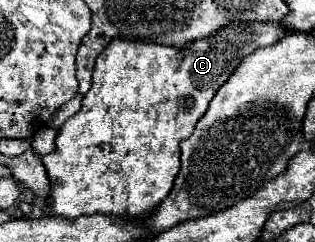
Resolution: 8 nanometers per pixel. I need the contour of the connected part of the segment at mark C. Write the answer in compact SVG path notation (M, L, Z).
M231 22L217 34L193 40L183 48L115 38L95 60L93 84L83 96L81 110L59 128L55 152L41 158L51 182L49 214L77 218L113 214L141 218L153 210L173 188L179 172L179 144L189 138L199 118L207 112L215 92L229 80L239 62L251 52L273 46L289 34L281 22Z

